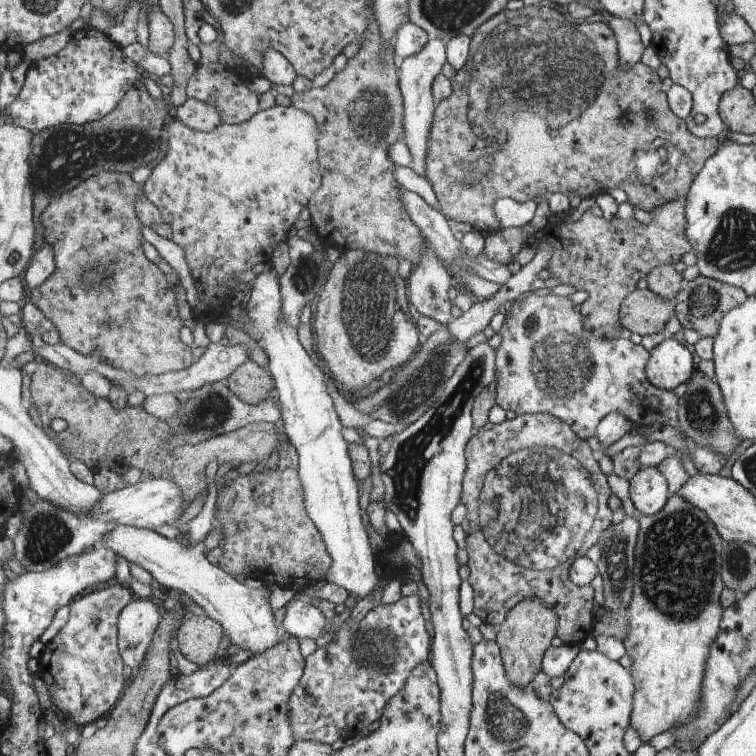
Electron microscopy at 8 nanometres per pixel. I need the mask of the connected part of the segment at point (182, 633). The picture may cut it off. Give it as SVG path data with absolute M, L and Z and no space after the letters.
M189 615L177 632L179 650L190 662L194 662L198 666L205 666L211 660L216 662L218 660L219 644L223 640L224 633L224 626L209 615Z

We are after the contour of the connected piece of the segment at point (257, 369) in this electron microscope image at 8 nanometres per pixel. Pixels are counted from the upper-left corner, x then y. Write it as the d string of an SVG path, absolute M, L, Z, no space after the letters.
M250 360L227 376L228 388L241 401L247 404L259 404L267 399L276 388L274 376L268 368L259 366Z

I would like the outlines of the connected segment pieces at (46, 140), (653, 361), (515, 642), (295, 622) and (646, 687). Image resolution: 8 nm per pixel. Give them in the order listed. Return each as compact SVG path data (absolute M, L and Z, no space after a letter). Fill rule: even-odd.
M139 81L119 102L117 108L101 122L87 126L76 124L54 126L36 132L31 157L31 188L34 192L34 220L36 222L36 252L46 245L43 211L54 198L77 188L95 174L101 172L129 173L139 166L154 168L168 153L166 148L165 120L171 104L162 98L154 99L145 84ZM91 166L91 176L85 176L85 168Z
M666 337L649 352L645 371L655 388L671 391L690 380L693 375L693 358L681 342Z
M527 597L507 614L506 621L498 627L497 642L511 682L515 686L531 685L542 669L543 657L551 648L553 638L558 636L560 616L558 612L539 597Z
M302 596L297 600L292 600L286 606L283 627L289 635L297 638L312 638L313 640L330 630L323 612Z
M617 473L608 476L612 492L622 500L626 514L640 522L638 545L636 546L636 569L634 600L630 610L630 632L623 641L632 664L629 668L634 675L636 693L632 726L637 730L643 743L652 736L665 733L677 723L689 722L696 717L698 700L701 697L702 678L706 658L713 645L721 624L719 594L725 588L719 574L722 552L722 538L707 514L691 503L683 500L677 493L669 496L661 510L652 515L644 515L632 501L630 480Z

